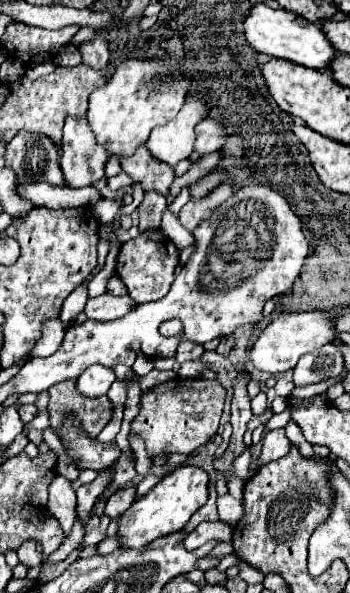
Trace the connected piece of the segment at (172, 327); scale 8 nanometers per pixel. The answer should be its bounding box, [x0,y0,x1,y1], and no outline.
[159,319,181,337]

